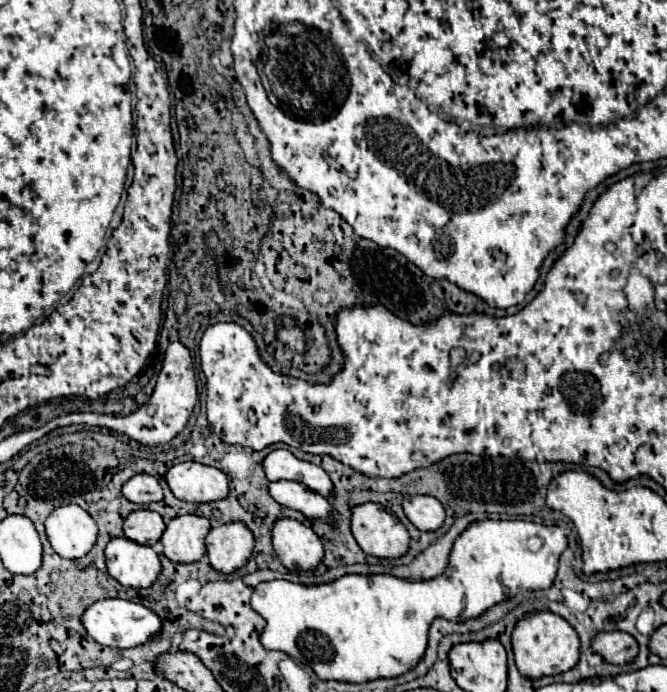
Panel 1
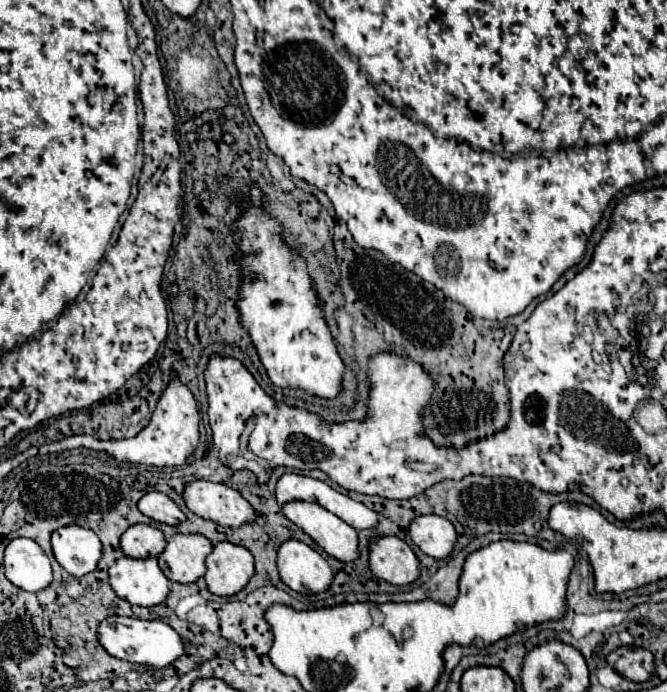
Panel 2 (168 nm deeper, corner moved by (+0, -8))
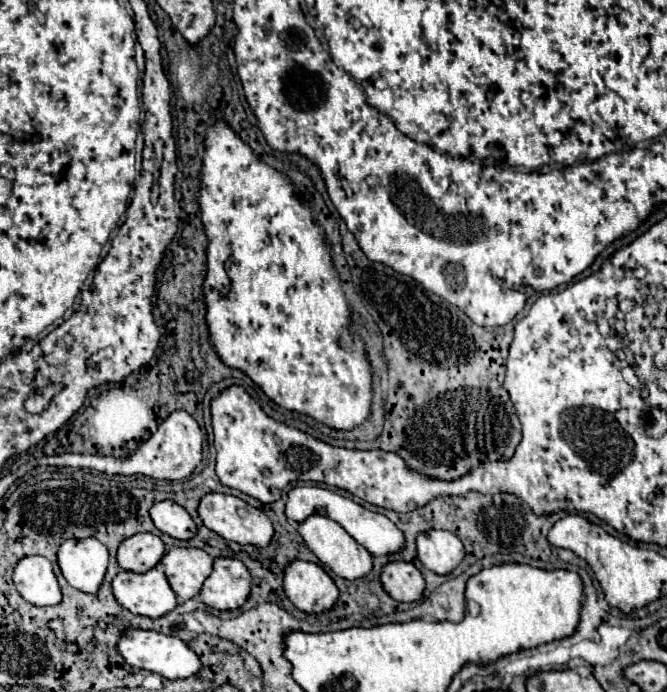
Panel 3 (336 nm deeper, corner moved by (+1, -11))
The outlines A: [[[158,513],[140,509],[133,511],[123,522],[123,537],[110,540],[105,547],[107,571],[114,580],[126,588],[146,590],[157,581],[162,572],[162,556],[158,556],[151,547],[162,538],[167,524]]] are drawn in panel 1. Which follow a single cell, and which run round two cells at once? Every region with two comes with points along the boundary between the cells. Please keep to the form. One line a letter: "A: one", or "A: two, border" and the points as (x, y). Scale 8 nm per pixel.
A: two, border (123, 537), (125, 536), (135, 542), (150, 546)

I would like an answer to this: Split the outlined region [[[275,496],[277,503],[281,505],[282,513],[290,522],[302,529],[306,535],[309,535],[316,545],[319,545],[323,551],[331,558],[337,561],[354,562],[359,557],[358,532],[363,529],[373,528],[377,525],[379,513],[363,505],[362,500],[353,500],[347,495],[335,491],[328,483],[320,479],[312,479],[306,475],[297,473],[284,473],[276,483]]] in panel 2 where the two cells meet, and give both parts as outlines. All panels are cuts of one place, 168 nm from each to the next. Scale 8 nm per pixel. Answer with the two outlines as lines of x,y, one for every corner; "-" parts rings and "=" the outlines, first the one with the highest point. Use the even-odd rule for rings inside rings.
284,473
276,483
275,496
281,506
287,501
318,503
337,517
354,527
357,532
377,525
379,513
363,505
362,500
353,500
335,491
328,483
297,473
=
295,500
282,504
281,510
331,558
354,562
359,557
357,530
328,509
318,503

